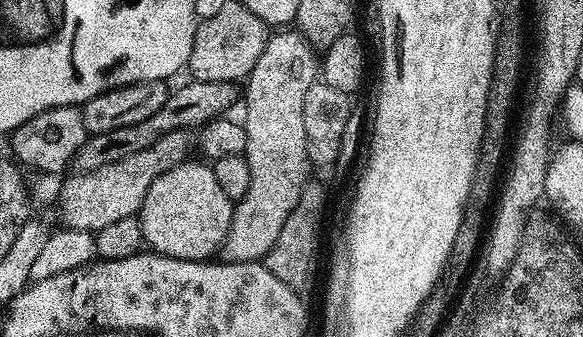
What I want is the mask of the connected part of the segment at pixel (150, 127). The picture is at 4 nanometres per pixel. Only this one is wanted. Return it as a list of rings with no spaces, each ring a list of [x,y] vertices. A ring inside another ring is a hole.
[[[187,80],[184,86],[179,86],[170,91],[165,100],[165,104],[161,104],[161,108],[157,108],[157,112],[153,112],[153,116],[149,116],[149,120],[141,120],[141,124],[129,124],[125,128],[113,128],[113,132],[101,132],[100,134],[92,134],[86,138],[81,144],[81,148],[74,156],[73,166],[76,171],[96,170],[104,164],[113,164],[116,160],[125,160],[125,156],[133,156],[133,152],[142,152],[144,148],[149,148],[162,136],[173,130],[188,131],[191,126],[194,128],[202,127],[204,123],[213,118],[217,118],[228,113],[227,110],[235,101],[240,101],[241,94],[237,91],[236,83],[233,82],[197,82]]]

